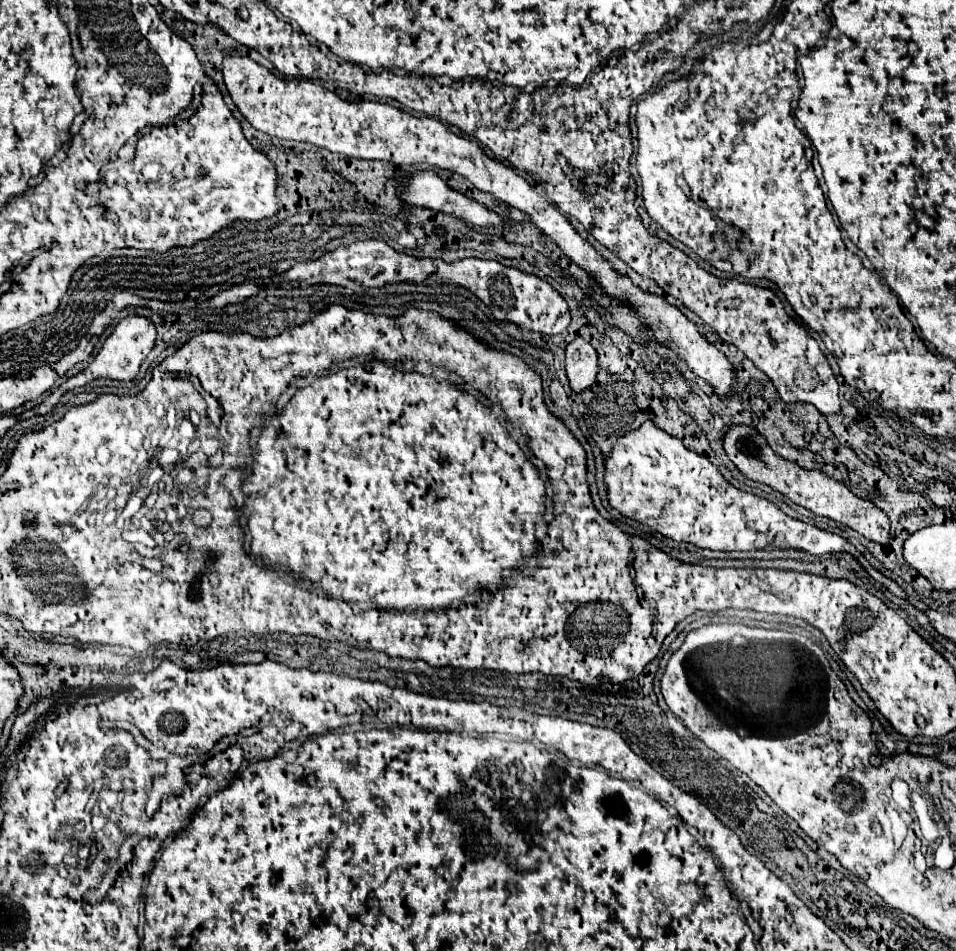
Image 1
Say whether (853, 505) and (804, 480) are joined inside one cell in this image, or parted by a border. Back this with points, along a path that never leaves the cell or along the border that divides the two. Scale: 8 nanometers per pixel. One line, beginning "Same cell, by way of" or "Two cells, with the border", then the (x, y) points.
Same cell, by way of (819, 490), (806, 488)

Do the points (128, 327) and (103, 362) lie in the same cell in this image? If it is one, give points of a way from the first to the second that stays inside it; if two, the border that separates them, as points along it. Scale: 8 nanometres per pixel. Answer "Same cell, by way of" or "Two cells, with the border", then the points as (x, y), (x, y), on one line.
Same cell, by way of (124, 349)

